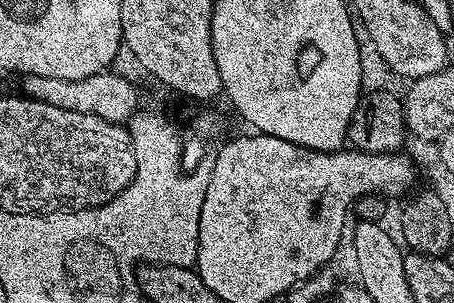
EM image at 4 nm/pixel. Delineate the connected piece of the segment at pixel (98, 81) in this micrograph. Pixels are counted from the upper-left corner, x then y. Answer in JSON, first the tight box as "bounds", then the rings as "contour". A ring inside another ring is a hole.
{"bounds":[20,72,140,124],"contour":[[[103,72],[92,76],[84,76],[84,80],[56,80],[56,76],[32,76],[28,74],[21,79],[21,82],[22,89],[20,90],[25,97],[43,101],[44,104],[56,105],[57,108],[80,112],[83,119],[96,120],[96,118],[99,118],[102,122],[122,122],[122,124],[126,124],[140,110],[138,90],[134,87],[137,85],[129,77],[122,77],[118,72]]]}

